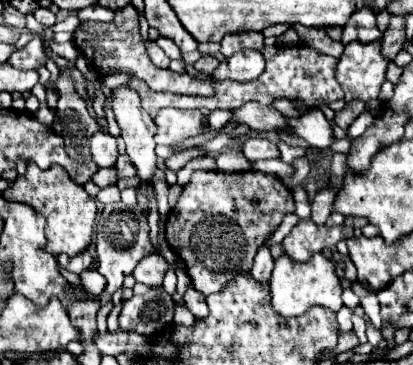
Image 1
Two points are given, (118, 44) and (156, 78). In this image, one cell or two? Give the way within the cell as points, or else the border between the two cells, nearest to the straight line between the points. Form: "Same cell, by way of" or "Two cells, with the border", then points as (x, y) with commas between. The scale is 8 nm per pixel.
Same cell, by way of (155, 81)

